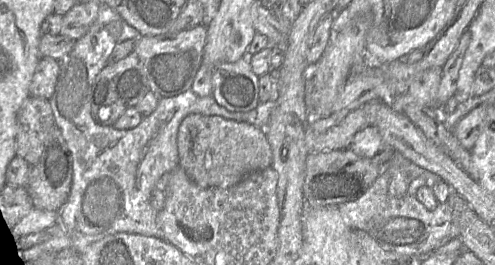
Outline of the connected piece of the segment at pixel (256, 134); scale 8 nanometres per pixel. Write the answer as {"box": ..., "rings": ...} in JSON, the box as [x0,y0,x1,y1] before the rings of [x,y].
{"box":[177,116,272,188],"rings":[[[186,116],[178,129],[177,147],[179,166],[195,184],[203,188],[231,187],[272,164],[272,151],[263,129],[221,116]]]}

